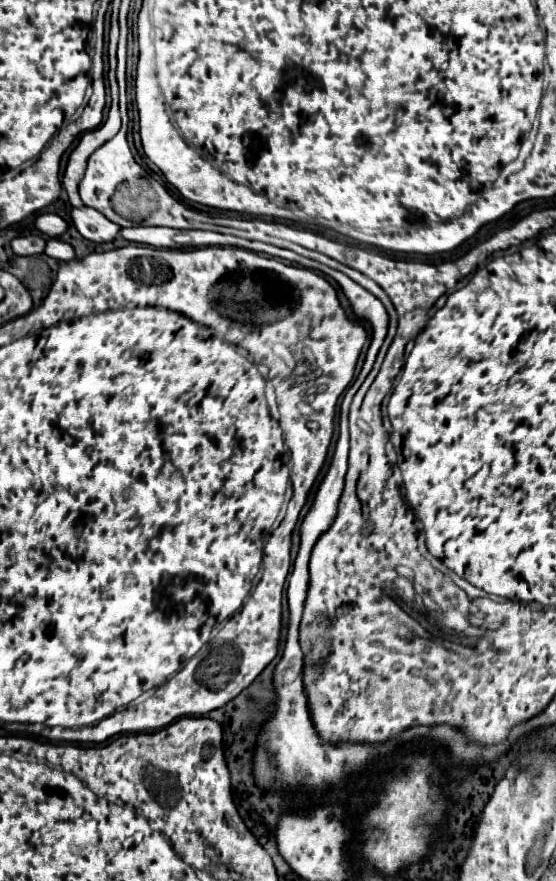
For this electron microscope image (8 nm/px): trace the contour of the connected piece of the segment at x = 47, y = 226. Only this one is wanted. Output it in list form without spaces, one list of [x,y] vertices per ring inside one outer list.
[[[42,213],[36,217],[34,227],[48,237],[60,237],[68,229],[68,223],[54,213]]]

